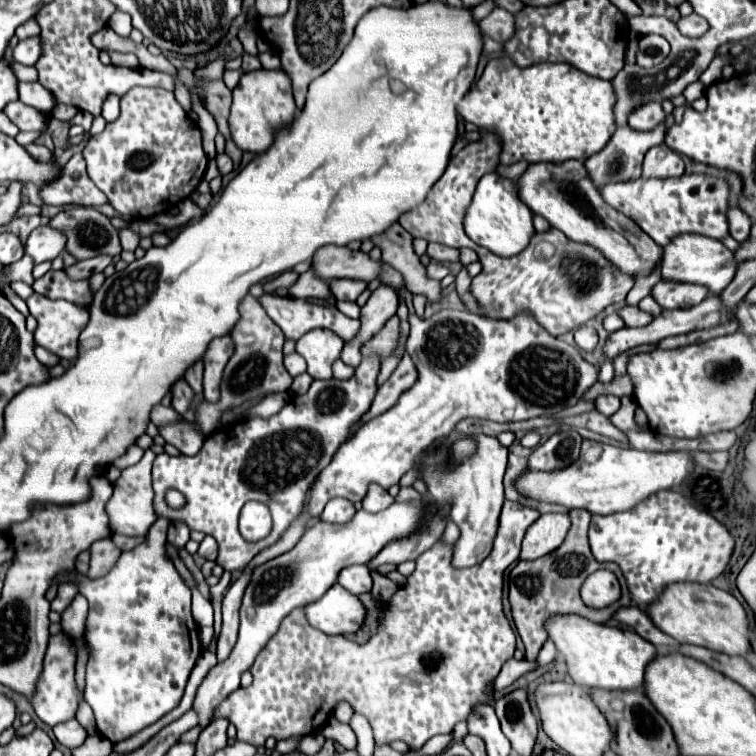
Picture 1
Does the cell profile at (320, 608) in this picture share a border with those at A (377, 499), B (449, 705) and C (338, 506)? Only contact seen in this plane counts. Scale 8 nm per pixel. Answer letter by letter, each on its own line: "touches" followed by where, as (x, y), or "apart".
A: apart
B: touches (311, 625)
C: apart

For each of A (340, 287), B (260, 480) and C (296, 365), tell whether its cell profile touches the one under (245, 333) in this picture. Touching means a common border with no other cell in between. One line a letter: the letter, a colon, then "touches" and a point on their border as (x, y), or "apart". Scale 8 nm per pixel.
A: apart
B: touches (214, 432)
C: touches (286, 368)

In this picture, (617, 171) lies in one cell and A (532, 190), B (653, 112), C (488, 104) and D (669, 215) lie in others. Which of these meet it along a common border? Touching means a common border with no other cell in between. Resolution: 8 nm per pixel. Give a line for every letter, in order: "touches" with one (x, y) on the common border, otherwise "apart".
A: touches (590, 177)
B: touches (644, 131)
C: touches (603, 147)
D: touches (619, 181)

